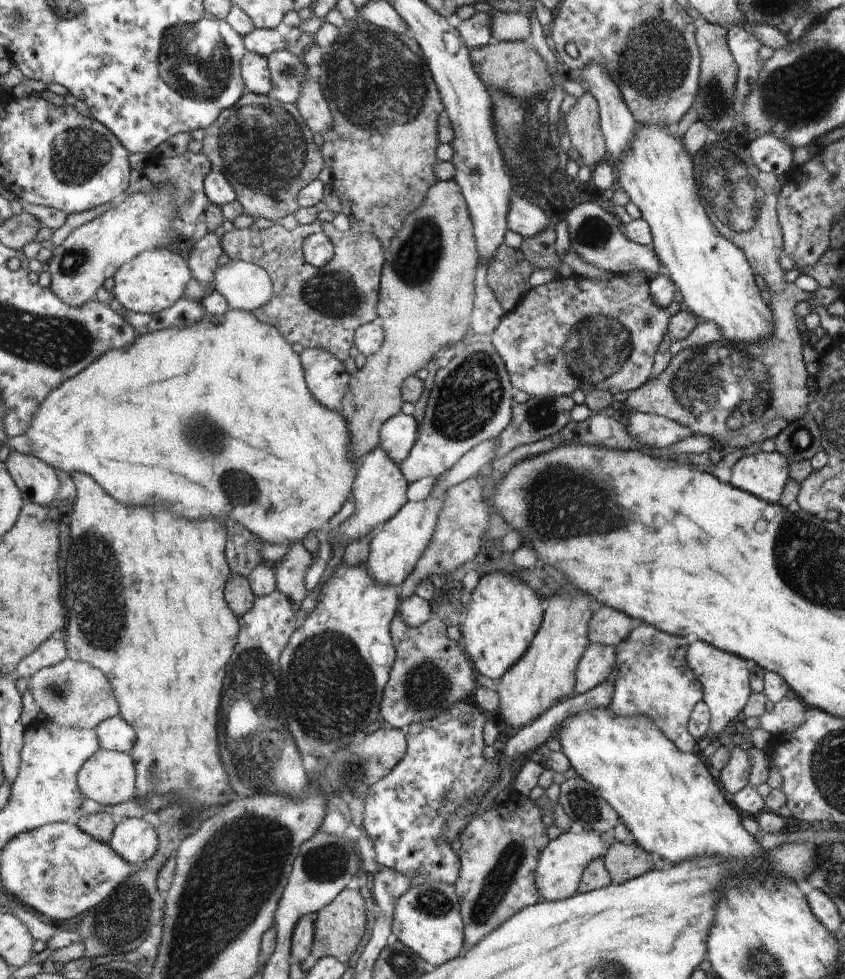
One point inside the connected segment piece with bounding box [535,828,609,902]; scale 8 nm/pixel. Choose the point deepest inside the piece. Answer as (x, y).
(561, 872)

